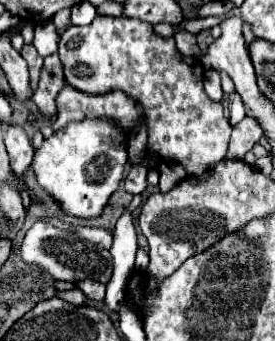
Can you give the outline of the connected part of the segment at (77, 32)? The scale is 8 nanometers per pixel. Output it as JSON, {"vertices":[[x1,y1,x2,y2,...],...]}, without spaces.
{"vertices":[[95,17,87,27,69,27,59,41,59,57,65,67,65,79,77,91,87,95,103,95,109,91,123,91,143,107,143,119,147,125,147,153,161,157,163,161,175,161,185,167,187,175,203,175,219,161,225,159,231,125,223,115,221,103,207,97,203,89,203,65,195,57,185,57,175,47,173,37,159,37,153,27,139,19,129,17]]}

